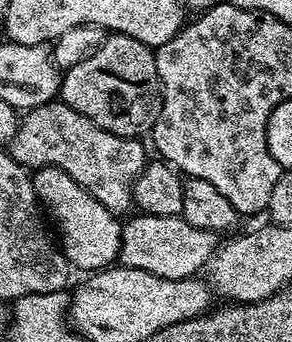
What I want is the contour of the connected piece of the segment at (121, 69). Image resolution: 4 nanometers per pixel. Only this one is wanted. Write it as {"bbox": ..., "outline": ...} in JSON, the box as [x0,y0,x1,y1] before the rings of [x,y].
{"bbox":[59,33,162,139],"outline":[[[112,33],[105,36],[103,43],[89,57],[83,57],[69,69],[63,70],[59,100],[74,111],[78,111],[78,115],[86,115],[95,125],[102,127],[102,131],[137,139],[151,134],[158,115],[162,111],[162,105],[158,103],[124,105],[120,101],[120,83],[112,83],[110,75],[120,75],[120,77],[136,79],[136,81],[160,79],[153,46],[138,43],[138,39],[128,37],[125,33]]]}

